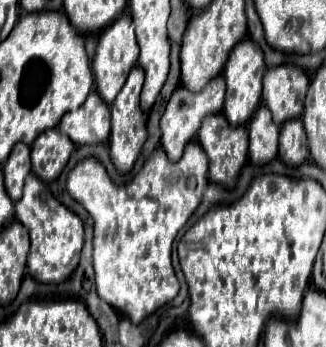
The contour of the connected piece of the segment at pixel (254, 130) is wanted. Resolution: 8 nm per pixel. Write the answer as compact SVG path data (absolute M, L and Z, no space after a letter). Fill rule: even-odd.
M265 104L257 108L249 120L249 160L253 164L267 164L277 156L279 126L273 122Z

